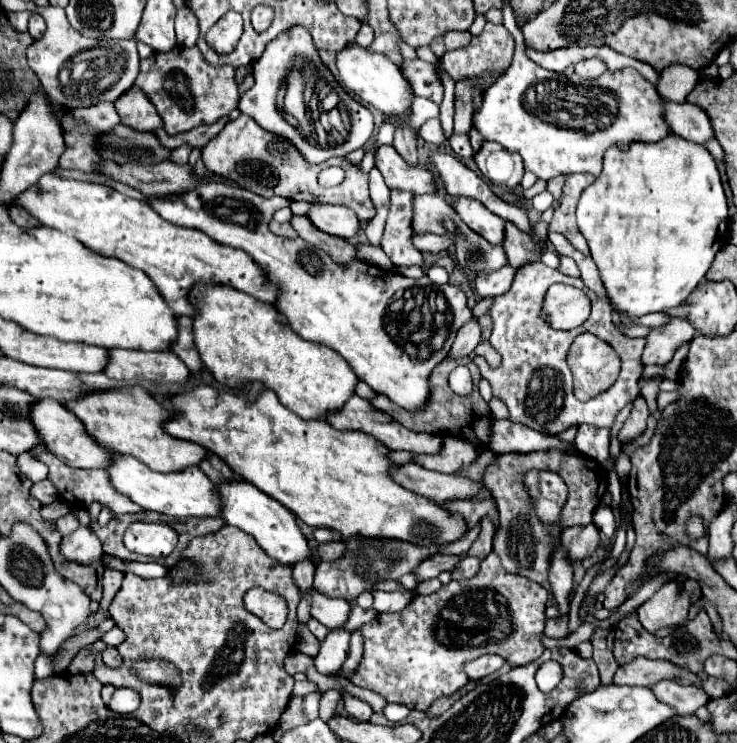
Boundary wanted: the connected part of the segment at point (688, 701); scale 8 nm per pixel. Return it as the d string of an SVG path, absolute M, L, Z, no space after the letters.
M660 681L652 687L652 691L662 703L674 707L678 715L692 715L698 707L710 701L704 689L696 689L694 685L680 685L676 681Z

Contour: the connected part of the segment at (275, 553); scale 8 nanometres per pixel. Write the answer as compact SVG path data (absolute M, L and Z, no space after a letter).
M246 481L216 485L216 489L222 499L222 519L228 525L234 525L234 527L242 529L244 533L252 535L258 541L258 545L268 553L268 557L272 557L280 565L288 565L288 567L292 567L300 561L312 561L310 545L308 545L306 537L302 535L302 531L296 523L296 517L290 509L286 509L282 503L268 497L266 493L262 493L252 483L246 483Z

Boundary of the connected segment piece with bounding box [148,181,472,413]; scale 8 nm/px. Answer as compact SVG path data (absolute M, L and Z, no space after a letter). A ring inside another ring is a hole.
M212 181L188 191L182 197L176 197L176 195L150 197L148 203L152 209L158 211L160 217L164 217L166 221L174 225L200 229L214 241L218 239L218 243L244 249L264 267L266 275L274 279L274 283L278 285L280 295L276 299L276 309L288 317L290 327L302 339L326 345L334 349L336 353L340 353L350 363L358 379L368 383L376 393L386 395L390 401L394 401L402 409L416 413L426 407L426 401L430 401L428 379L432 369L444 357L448 357L458 329L472 317L472 311L466 307L466 295L458 287L450 283L436 285L428 279L428 275L420 279L408 279L400 273L384 271L364 261L352 261L346 269L342 269L340 265L334 265L334 261L330 261L330 257L326 257L322 249L310 245L308 241L300 237L286 239L286 237L278 237L270 233L268 223L274 211L290 205L290 201L286 201L284 197L266 199L246 189L234 189L226 183L222 185L218 181ZM392 297L394 297L394 311L388 311Z

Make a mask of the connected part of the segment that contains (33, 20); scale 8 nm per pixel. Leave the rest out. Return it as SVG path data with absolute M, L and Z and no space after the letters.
M34 13L34 15L30 17L30 23L28 23L28 33L32 35L32 39L38 39L38 37L42 37L44 29L46 29L44 19L42 19L38 13Z

